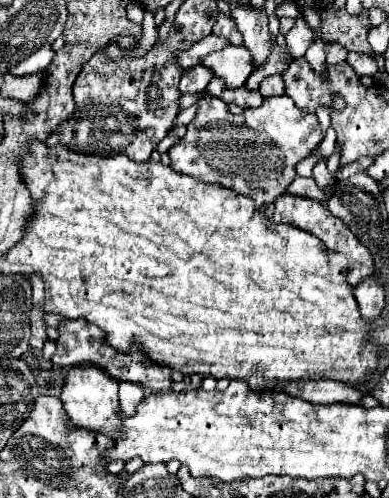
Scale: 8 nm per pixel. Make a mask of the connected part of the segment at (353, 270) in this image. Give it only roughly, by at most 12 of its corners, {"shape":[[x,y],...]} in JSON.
{"shape":[[283,193],[273,221],[319,237],[349,261],[347,283],[373,275],[371,253],[325,203]]}

